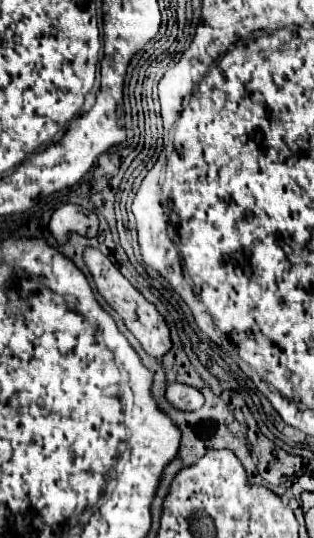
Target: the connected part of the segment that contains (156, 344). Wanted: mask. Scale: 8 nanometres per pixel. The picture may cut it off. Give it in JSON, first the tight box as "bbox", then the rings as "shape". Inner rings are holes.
{"bbox":[85,249,173,357],"shape":[[[85,249],[85,263],[93,275],[93,281],[97,285],[97,291],[105,297],[105,301],[123,317],[127,329],[141,341],[143,349],[151,355],[151,357],[159,357],[159,355],[165,355],[173,343],[171,343],[171,331],[169,331],[169,325],[165,321],[165,317],[157,311],[157,307],[153,303],[149,303],[123,275],[121,271],[97,249]]]}

